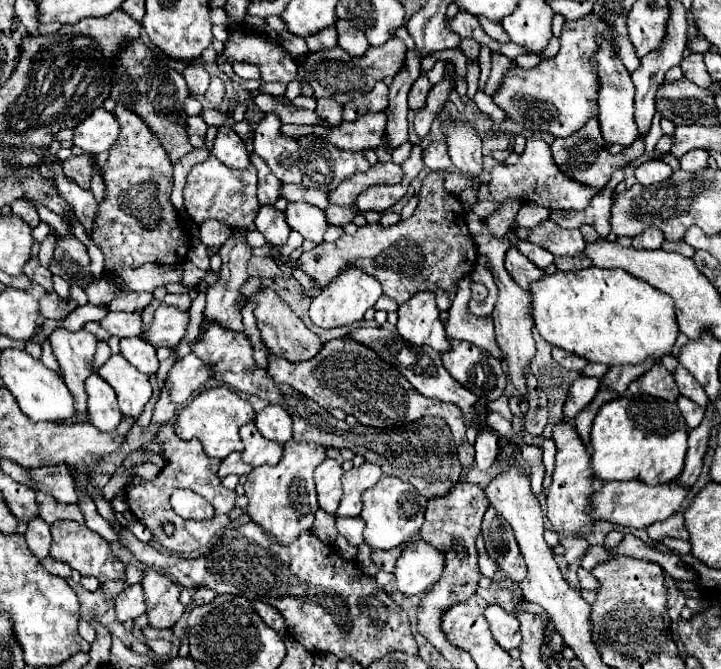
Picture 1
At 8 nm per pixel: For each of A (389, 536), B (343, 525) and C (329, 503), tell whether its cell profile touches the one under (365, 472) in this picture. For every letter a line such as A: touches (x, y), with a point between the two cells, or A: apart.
A: touches (366, 490)
B: touches (347, 516)
C: touches (341, 493)

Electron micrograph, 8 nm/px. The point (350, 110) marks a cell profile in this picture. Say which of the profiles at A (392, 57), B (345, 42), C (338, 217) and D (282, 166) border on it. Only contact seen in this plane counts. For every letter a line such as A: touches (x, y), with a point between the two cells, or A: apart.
A: touches (364, 94)
B: apart
C: apart
D: apart

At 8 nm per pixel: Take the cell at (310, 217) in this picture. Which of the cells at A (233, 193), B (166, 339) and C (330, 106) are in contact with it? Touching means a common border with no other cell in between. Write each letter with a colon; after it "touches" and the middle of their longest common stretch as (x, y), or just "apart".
A: apart
B: apart
C: apart

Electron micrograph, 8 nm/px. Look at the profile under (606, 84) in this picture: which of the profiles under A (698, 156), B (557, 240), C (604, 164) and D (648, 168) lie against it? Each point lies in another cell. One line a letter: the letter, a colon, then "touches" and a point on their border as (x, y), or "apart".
A: apart
B: apart
C: touches (600, 129)
D: apart

